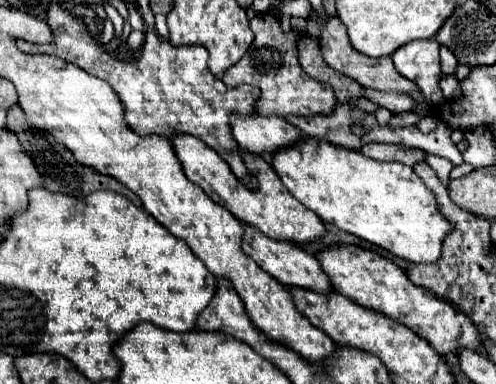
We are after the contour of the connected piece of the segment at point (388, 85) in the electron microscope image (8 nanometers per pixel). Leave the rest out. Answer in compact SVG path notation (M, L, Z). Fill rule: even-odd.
M330 17L328 23L324 25L322 29L322 35L320 35L320 47L322 47L322 55L324 59L328 61L328 65L348 77L352 77L354 81L358 81L362 87L368 87L368 89L376 89L376 91L396 91L396 93L414 93L418 89L416 83L412 83L410 79L402 77L396 69L394 69L394 63L390 57L378 57L378 59L372 59L372 57L366 57L366 55L360 55L358 51L352 49L350 45L350 39L348 39L348 33L346 33L346 27L342 25L342 21L338 17Z

